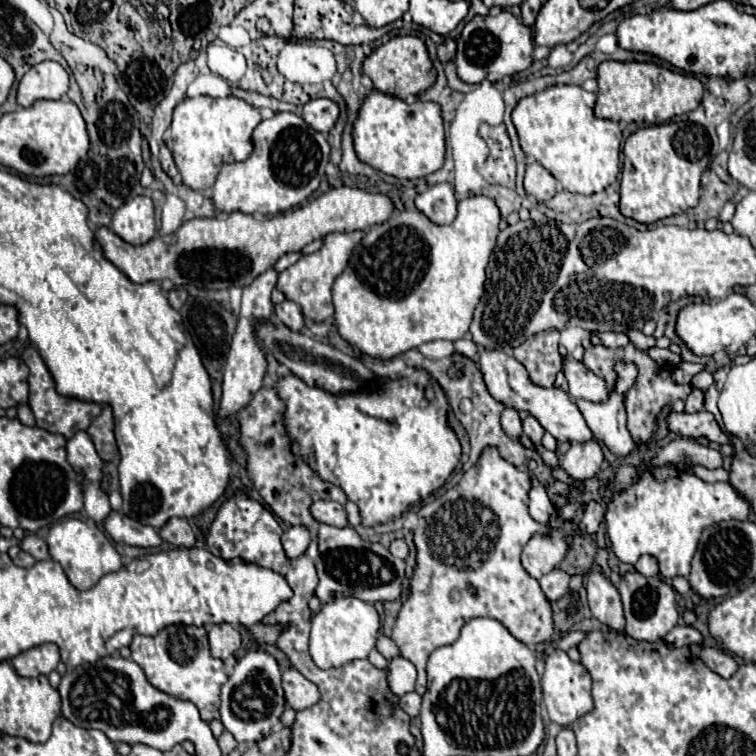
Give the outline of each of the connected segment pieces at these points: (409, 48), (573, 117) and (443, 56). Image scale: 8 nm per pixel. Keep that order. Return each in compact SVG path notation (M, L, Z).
M395 36L387 44L373 50L371 56L367 56L363 62L363 74L367 74L373 80L373 86L379 92L401 100L409 96L417 96L419 92L427 90L437 78L437 72L427 54L427 48L417 36Z
M551 86L533 96L521 98L513 110L513 124L521 148L545 166L565 190L575 194L595 194L617 180L619 144L622 131L617 122L601 120L593 114L597 96L581 86Z
M447 38L443 44L439 44L439 46L437 46L437 58L439 58L443 64L447 64L449 60L453 60L453 58L455 58L455 40Z

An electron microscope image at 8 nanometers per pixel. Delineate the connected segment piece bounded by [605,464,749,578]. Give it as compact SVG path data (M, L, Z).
M643 464L637 482L613 496L605 522L611 548L621 562L635 564L641 554L651 554L657 558L663 578L687 578L701 532L715 522L747 520L747 516L747 500L741 498L729 482L709 484L675 466L651 468L649 464Z

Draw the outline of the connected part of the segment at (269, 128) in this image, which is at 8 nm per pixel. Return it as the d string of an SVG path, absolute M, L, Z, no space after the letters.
M277 112L271 120L261 120L253 132L255 150L245 162L225 164L213 184L211 202L219 212L241 210L245 214L273 216L305 202L325 176L329 162L327 136L309 128L305 120L291 112Z

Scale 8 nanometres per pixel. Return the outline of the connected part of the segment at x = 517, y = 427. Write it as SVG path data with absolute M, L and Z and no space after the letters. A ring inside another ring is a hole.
M505 408L503 410L503 414L501 414L501 428L513 440L523 434L523 430L521 430L521 418L519 418L517 410L513 410L513 408Z

